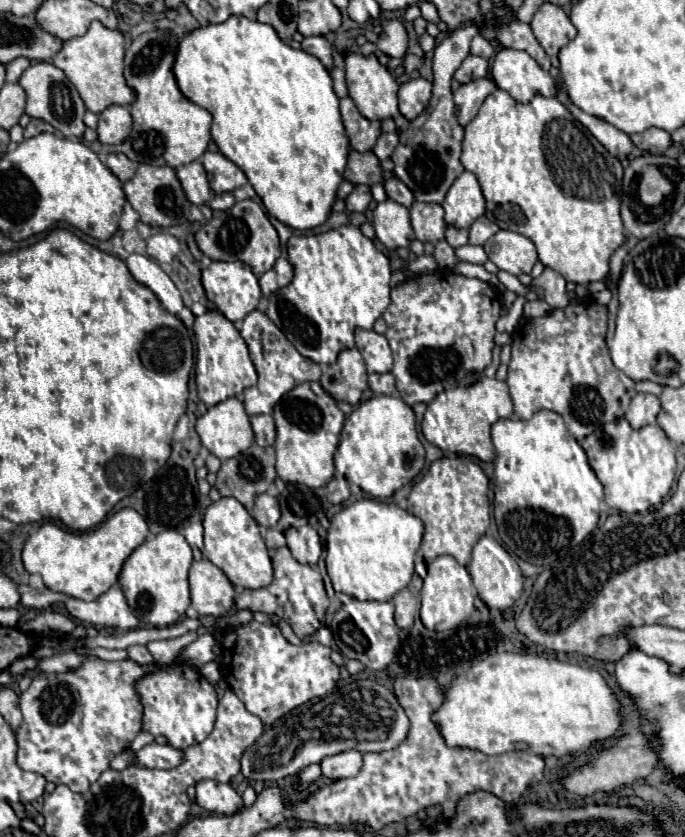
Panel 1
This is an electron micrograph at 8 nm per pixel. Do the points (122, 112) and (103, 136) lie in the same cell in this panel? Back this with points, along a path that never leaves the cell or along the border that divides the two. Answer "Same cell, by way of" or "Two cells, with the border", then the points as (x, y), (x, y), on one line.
Same cell, by way of (120, 115)

